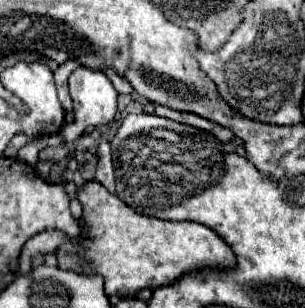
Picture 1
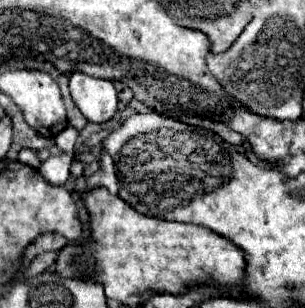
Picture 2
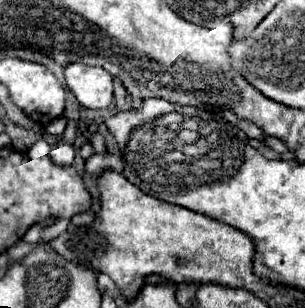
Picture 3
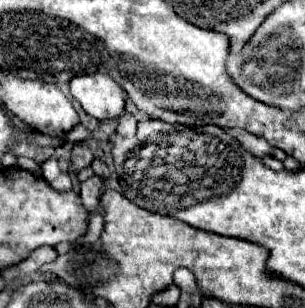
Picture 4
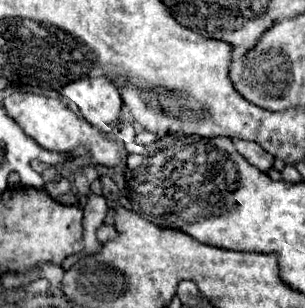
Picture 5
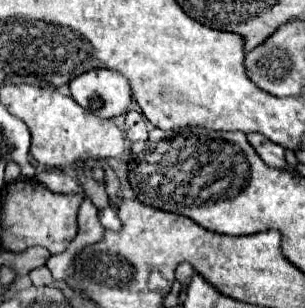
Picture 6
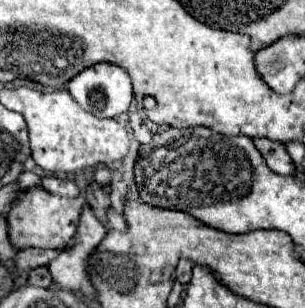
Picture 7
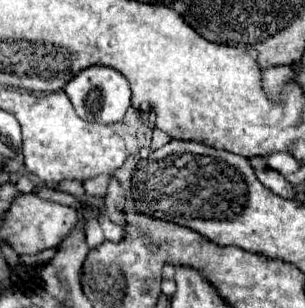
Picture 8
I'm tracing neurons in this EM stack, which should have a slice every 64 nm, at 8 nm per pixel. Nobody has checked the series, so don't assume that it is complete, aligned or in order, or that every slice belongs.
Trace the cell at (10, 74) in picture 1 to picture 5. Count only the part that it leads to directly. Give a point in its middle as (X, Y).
(47, 120)

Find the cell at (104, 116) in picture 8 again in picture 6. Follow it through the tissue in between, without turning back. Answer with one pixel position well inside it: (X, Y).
(104, 93)

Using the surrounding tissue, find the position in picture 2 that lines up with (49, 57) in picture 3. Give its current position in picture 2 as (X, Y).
(53, 71)

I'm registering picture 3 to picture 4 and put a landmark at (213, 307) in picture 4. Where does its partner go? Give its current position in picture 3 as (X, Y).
(209, 294)

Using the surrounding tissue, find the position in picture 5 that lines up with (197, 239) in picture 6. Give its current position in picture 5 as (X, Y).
(200, 254)

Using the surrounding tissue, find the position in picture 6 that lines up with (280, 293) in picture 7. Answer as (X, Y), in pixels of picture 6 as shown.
(280, 293)

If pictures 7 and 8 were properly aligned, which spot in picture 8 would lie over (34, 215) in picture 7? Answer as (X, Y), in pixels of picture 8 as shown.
(23, 219)

